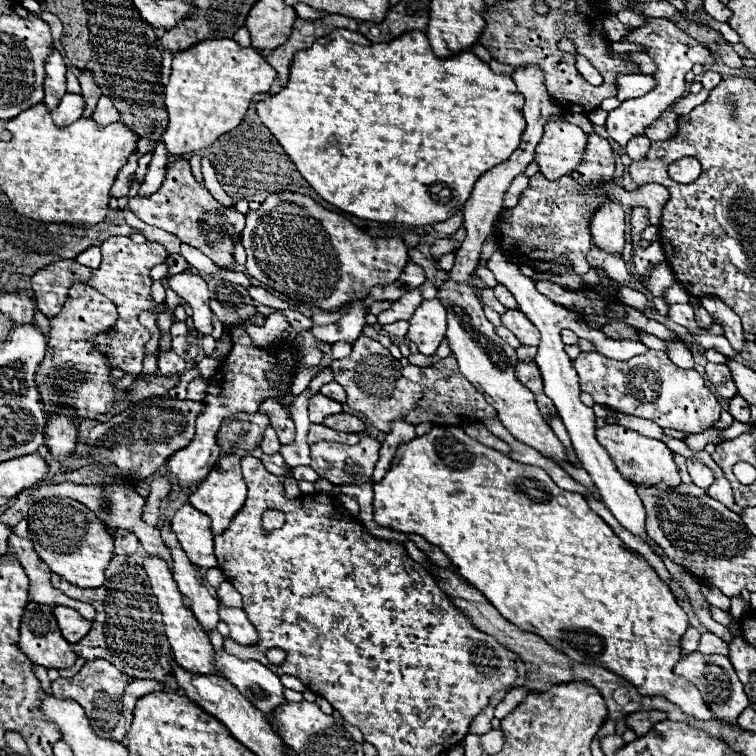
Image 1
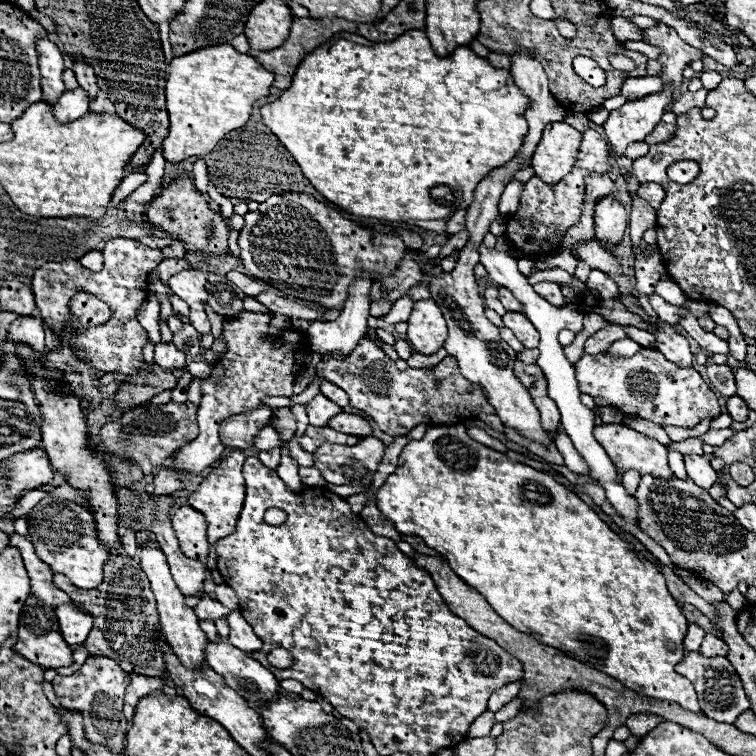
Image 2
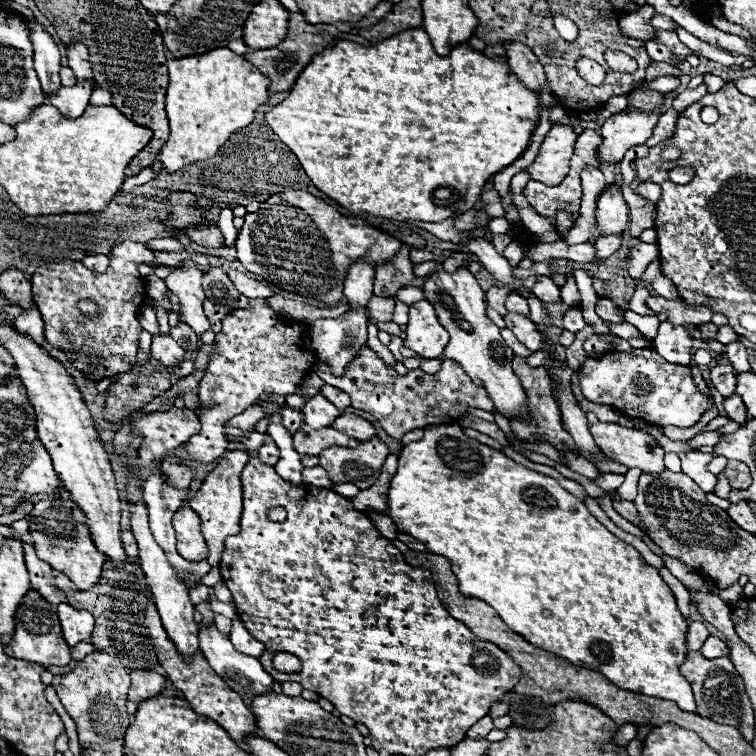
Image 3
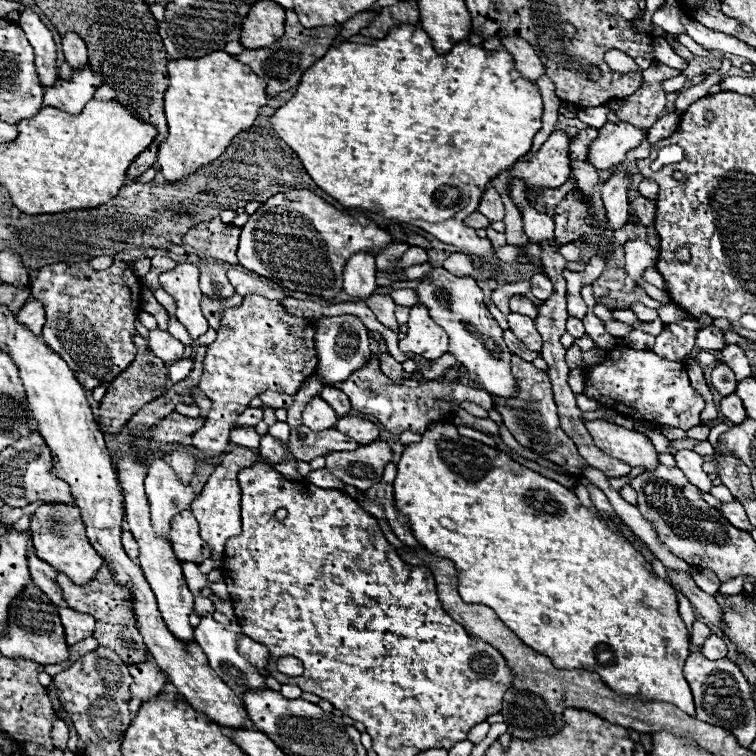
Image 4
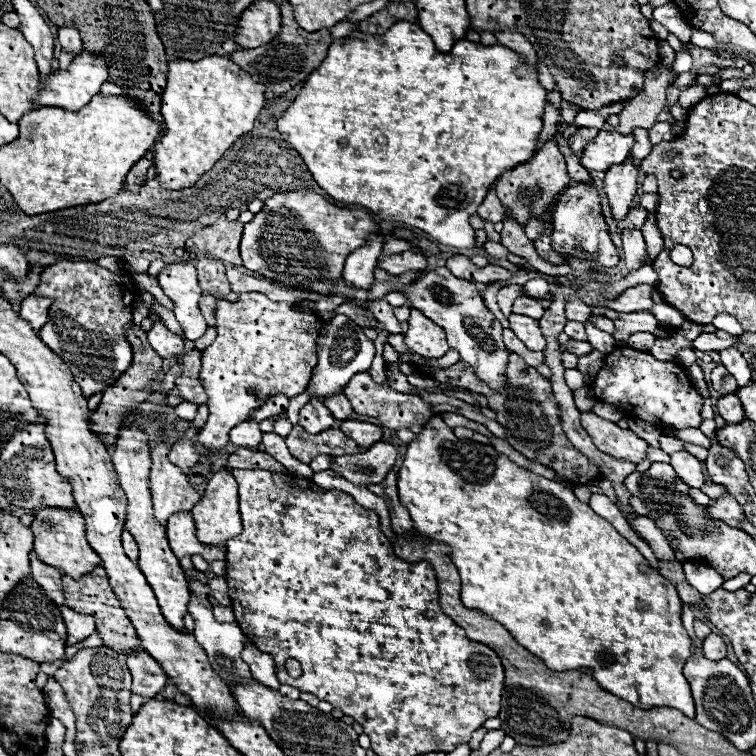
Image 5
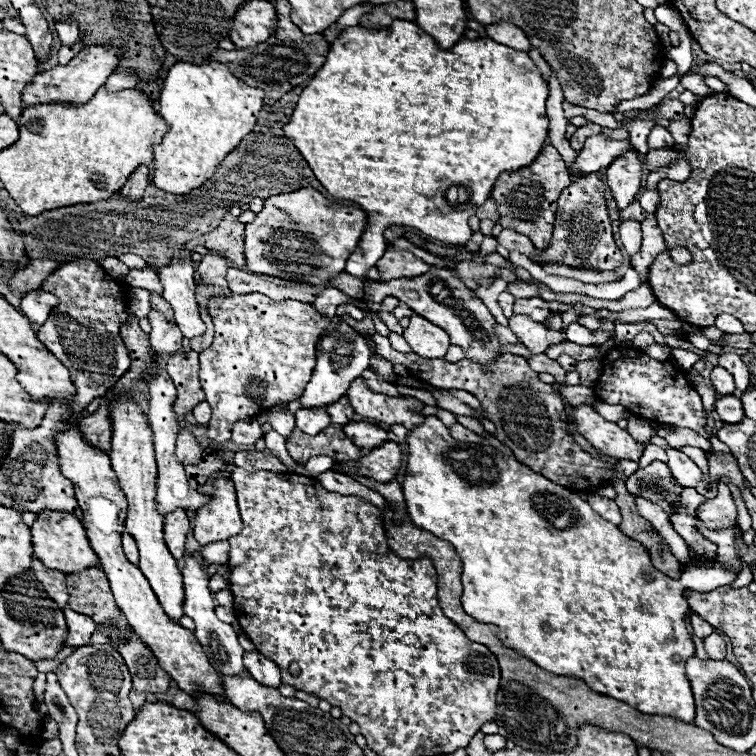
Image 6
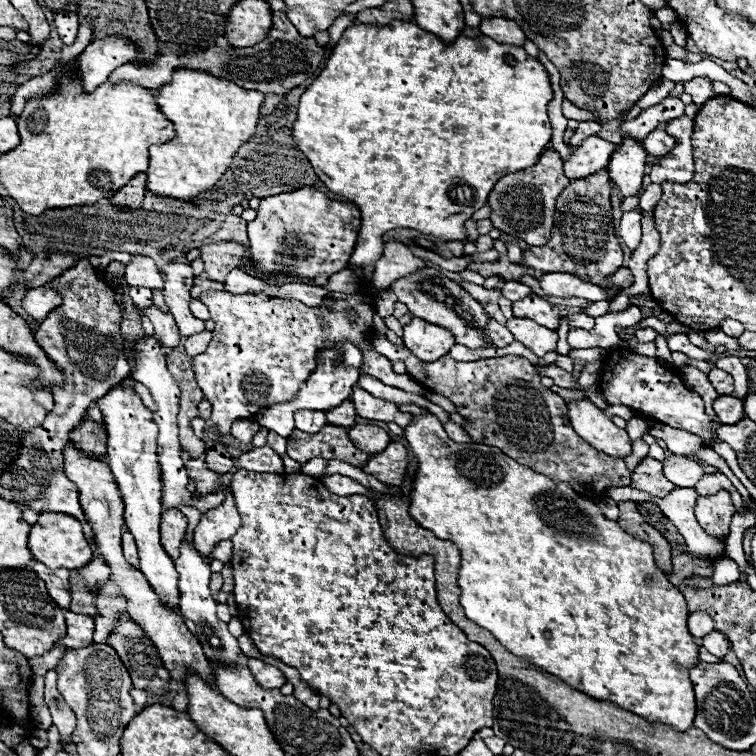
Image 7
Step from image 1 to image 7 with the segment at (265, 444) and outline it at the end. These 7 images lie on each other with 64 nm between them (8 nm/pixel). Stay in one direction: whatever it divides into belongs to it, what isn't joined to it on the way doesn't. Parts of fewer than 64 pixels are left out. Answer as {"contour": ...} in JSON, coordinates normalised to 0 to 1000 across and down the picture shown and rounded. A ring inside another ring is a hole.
{"contour":[[[312,556],[307,561],[307,577],[315,582],[315,585],[333,585],[333,577],[344,569],[344,563],[336,558],[336,556]]]}

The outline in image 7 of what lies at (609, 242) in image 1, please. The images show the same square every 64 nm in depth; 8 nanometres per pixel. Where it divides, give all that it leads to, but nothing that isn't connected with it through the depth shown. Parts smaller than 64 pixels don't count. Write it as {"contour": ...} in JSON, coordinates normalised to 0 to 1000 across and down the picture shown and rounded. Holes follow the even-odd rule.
{"contour":[[[825,180],[820,193],[812,198],[804,228],[810,241],[817,246],[823,262],[833,257],[844,257],[852,235],[852,222],[854,222],[854,198],[847,185]]]}

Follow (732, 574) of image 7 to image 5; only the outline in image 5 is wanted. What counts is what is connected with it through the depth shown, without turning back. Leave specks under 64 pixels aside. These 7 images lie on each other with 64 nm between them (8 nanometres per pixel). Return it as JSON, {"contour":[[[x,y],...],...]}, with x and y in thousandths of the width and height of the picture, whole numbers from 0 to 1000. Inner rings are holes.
{"contour":[[[563,561],[561,569],[540,587],[529,627],[526,627],[526,653],[532,667],[540,672],[548,698],[558,704],[558,709],[566,709],[569,714],[590,717],[598,725],[598,741],[608,754],[610,765],[610,795],[622,807],[635,807],[638,812],[648,815],[651,820],[661,823],[677,844],[693,854],[701,865],[714,870],[728,886],[733,889],[749,889],[749,886],[767,886],[770,892],[780,892],[796,913],[807,913],[807,918],[847,934],[852,939],[862,937],[894,937],[910,950],[918,950],[918,926],[913,918],[913,907],[902,892],[902,884],[907,873],[915,868],[915,847],[902,828],[899,812],[902,812],[902,794],[894,783],[894,775],[881,767],[876,759],[870,759],[857,741],[836,722],[825,709],[815,704],[815,698],[783,677],[783,672],[772,664],[767,664],[757,648],[743,643],[741,638],[717,632],[677,608],[672,608],[667,601],[656,598],[646,587],[635,587],[627,582],[611,582],[603,579],[598,566],[590,561]],[[905,743],[905,759],[907,759],[907,767],[913,767],[926,786],[939,786],[947,778],[952,778],[952,772],[958,770],[952,759],[939,749],[918,746],[918,743]]]}

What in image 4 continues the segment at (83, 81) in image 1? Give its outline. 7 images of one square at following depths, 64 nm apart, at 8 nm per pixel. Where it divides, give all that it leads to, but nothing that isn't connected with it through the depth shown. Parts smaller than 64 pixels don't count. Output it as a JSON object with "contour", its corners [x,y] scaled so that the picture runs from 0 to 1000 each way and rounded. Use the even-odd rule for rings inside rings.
{"contour":[[[87,42],[82,48],[82,66],[85,66],[85,74],[90,79],[90,85],[95,90],[103,90],[103,87],[111,87],[116,85],[116,71],[114,71],[114,61],[108,56],[108,50],[98,42]]]}

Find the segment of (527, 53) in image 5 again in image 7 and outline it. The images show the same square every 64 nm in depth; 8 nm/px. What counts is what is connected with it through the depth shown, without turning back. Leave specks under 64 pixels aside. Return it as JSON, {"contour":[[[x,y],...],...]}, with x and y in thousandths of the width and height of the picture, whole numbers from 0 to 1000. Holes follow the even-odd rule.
{"contour":[[[646,24],[646,26],[638,26],[635,40],[638,40],[638,45],[643,45],[651,53],[664,56],[664,58],[690,61],[693,53],[696,53],[696,48],[690,45],[688,34],[683,29],[669,26],[669,24]]]}

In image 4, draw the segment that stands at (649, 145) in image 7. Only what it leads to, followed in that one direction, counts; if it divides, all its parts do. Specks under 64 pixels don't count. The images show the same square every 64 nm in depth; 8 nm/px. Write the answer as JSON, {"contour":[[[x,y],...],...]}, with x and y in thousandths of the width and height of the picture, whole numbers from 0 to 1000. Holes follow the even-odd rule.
{"contour":[[[892,148],[884,151],[884,153],[876,153],[862,169],[857,169],[857,180],[854,180],[857,188],[868,190],[876,183],[886,183],[886,177],[892,177],[897,164],[899,164],[899,156]]]}

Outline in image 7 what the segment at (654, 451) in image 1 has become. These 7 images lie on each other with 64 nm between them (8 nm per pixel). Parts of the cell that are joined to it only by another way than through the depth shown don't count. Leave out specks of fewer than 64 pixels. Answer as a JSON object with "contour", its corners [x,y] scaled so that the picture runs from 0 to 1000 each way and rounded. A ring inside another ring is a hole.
{"contour":[[[778,526],[749,532],[749,537],[751,537],[751,556],[757,566],[783,593],[812,606],[825,606],[833,601],[836,590],[833,590],[828,569],[817,566]]]}

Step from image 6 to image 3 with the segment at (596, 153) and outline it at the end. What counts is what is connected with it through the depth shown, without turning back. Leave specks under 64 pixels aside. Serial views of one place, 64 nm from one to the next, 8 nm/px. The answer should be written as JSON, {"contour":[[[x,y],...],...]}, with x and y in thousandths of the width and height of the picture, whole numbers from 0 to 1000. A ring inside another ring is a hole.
{"contour":[[[836,146],[833,151],[812,151],[796,164],[796,190],[791,190],[791,212],[796,217],[817,217],[828,198],[849,193],[870,161],[873,148],[854,151]]]}

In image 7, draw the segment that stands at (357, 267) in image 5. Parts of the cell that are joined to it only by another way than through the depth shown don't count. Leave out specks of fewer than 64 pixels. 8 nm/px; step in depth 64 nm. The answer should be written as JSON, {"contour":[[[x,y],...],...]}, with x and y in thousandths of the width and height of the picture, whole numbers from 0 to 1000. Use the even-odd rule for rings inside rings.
{"contour":[[[463,21],[444,24],[442,32],[434,37],[434,45],[437,45],[437,56],[429,61],[429,66],[439,66],[439,63],[442,66],[434,74],[434,82],[431,82],[431,90],[426,93],[426,98],[397,127],[394,156],[386,169],[386,183],[392,185],[394,196],[405,204],[413,222],[421,220],[421,235],[426,235],[426,241],[434,246],[434,251],[442,257],[450,257],[458,265],[463,265],[466,270],[471,270],[479,283],[479,299],[474,307],[471,328],[463,339],[463,354],[497,347],[505,336],[505,317],[503,317],[505,310],[511,310],[513,304],[521,304],[521,302],[545,302],[558,310],[571,310],[582,317],[614,317],[614,312],[616,312],[614,294],[632,275],[638,275],[643,270],[643,262],[646,262],[651,246],[672,228],[685,228],[685,225],[696,225],[696,222],[706,220],[730,183],[730,169],[728,169],[728,159],[722,151],[722,140],[733,130],[728,103],[725,103],[722,90],[709,77],[698,74],[693,69],[693,63],[675,61],[675,58],[659,58],[640,45],[635,45],[630,50],[606,48],[601,56],[590,58],[577,45],[558,40],[556,34],[550,34],[545,29],[520,26],[511,34],[479,34],[479,32],[468,32],[468,26]],[[595,257],[611,257],[611,272],[603,265],[598,265]]]}

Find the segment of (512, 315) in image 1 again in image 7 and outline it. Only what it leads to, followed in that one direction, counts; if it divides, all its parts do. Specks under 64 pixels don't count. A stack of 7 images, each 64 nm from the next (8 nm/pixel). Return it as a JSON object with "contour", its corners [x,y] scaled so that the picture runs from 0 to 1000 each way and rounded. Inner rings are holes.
{"contour":[[[675,421],[669,434],[680,442],[680,450],[690,452],[709,471],[720,471],[720,468],[735,463],[738,442],[733,437],[722,437],[720,431],[712,431],[706,423]]]}

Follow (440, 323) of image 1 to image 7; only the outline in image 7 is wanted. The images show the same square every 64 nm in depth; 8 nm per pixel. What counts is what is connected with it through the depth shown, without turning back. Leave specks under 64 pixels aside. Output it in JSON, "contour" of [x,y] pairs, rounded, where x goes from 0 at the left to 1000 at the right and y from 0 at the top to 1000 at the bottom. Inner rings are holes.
{"contour":[[[545,421],[545,426],[534,431],[534,455],[550,474],[561,479],[574,479],[590,471],[603,450],[595,437],[574,431],[556,421]]]}

